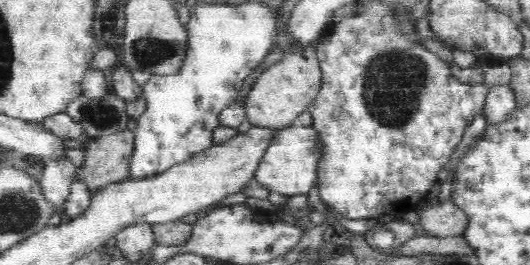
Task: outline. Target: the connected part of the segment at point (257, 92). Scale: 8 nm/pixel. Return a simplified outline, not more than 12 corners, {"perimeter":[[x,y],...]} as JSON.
{"perimeter":[[314,46],[285,55],[255,80],[251,126],[277,130],[321,90]]}

